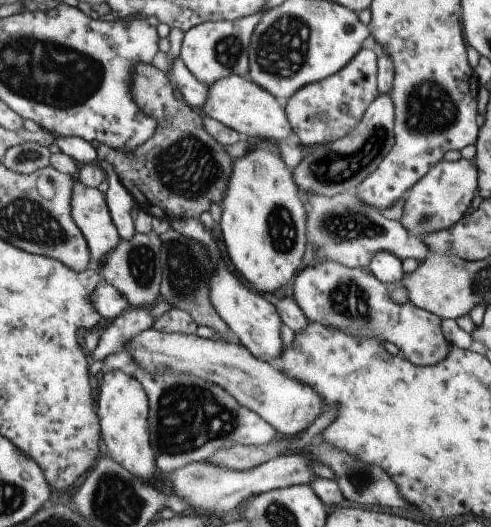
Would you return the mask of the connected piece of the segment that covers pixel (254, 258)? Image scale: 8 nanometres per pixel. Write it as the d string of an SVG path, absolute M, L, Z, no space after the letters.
M256 141L242 157L234 159L228 187L219 205L222 210L220 235L226 255L234 269L248 282L248 287L251 287L248 289L267 296L295 277L301 270L306 248L306 215L296 183L292 181L292 173L280 159L278 145L270 141Z

